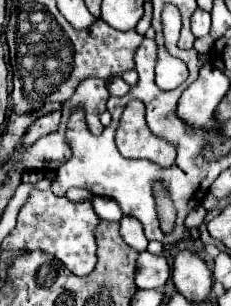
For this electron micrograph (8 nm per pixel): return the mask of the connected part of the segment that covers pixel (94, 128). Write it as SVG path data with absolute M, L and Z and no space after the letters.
M87 78L83 80L75 94L63 102L63 108L61 110L67 110L67 108L73 108L77 104L83 104L87 108L87 126L91 130L91 134L101 134L103 132L103 124L99 122L99 114L105 112L105 104L109 100L109 92L105 88L105 80L101 78Z

